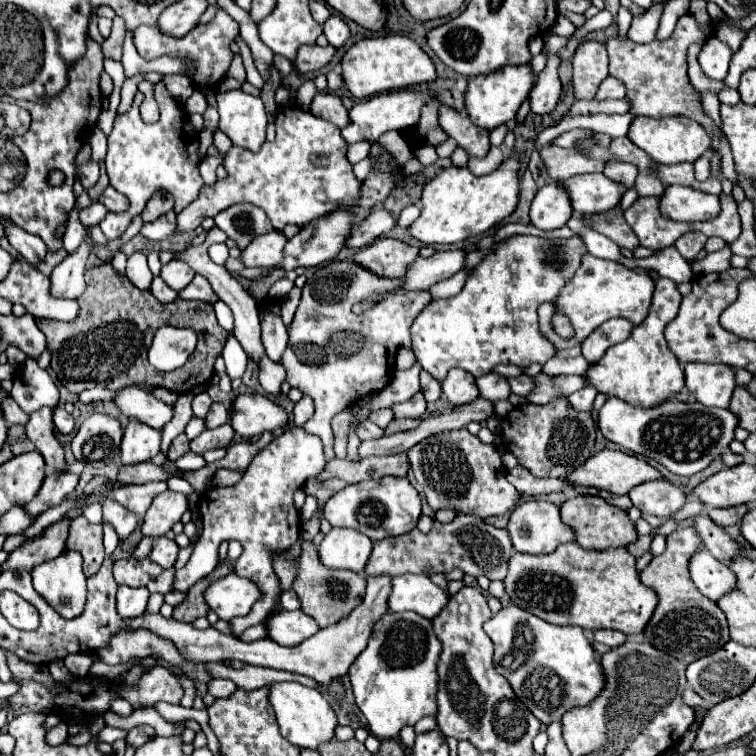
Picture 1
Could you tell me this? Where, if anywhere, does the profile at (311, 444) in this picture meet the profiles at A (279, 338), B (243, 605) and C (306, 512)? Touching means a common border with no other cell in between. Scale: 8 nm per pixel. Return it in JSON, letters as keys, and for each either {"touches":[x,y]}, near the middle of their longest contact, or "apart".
{"A":"apart","B":{"touches":[255,601]},"C":{"touches":[300,520]}}

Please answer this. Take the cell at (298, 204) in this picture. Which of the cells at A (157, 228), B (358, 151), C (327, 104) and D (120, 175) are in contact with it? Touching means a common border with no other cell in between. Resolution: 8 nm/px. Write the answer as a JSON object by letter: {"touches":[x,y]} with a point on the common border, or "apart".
{"A":{"touches":[176,223]},"B":{"touches":[347,157]},"C":{"touches":[324,119]},"D":{"touches":[192,200]}}

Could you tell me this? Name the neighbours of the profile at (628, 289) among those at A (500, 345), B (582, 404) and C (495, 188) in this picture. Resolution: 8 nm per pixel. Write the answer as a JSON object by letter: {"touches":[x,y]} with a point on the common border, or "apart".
{"A":{"touches":[554,300]},"B":"apart","C":"apart"}

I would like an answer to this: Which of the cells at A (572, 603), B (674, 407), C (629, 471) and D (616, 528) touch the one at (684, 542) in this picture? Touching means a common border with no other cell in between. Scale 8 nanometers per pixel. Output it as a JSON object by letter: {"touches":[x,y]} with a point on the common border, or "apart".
{"A":{"touches":[655,594]},"B":"apart","C":"apart","D":"apart"}

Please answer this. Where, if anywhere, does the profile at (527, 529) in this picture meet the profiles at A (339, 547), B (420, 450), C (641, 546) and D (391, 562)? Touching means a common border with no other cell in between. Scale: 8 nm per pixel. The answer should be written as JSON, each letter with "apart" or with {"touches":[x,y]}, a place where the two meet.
{"A":"apart","B":{"touches":[516,504]},"C":"apart","D":{"touches":[510,539]}}

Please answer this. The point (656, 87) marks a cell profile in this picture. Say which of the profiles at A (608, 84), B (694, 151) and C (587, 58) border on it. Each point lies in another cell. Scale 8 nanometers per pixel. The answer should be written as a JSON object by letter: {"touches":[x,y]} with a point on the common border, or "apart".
{"A":{"touches":[622,81]},"B":{"touches":[676,115]},"C":{"touches":[607,58]}}

